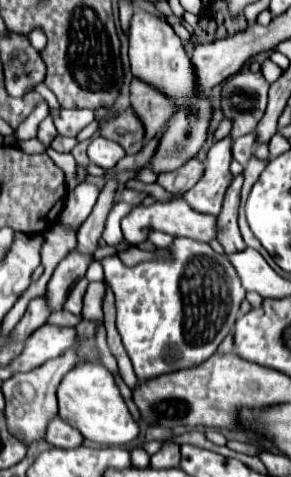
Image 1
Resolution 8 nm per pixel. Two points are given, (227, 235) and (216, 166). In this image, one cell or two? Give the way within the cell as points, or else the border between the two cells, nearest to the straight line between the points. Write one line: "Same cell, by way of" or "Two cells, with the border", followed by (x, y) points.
Two cells, with the border (217, 217), (218, 214), (220, 214), (220, 212), (222, 211), (223, 201), (226, 192), (228, 191), (230, 184), (232, 183), (233, 177)

